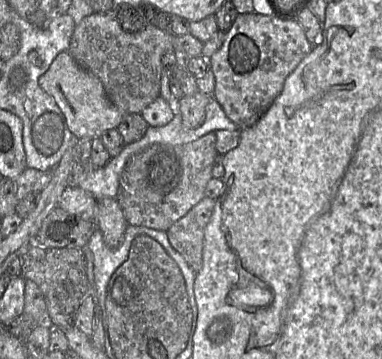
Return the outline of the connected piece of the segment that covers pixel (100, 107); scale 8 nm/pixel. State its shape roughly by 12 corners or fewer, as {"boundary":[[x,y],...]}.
{"boundary":[[68,51],[38,85],[75,139],[101,138],[124,117]]}

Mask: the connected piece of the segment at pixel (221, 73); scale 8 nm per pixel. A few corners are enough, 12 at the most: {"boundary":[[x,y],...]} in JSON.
{"boundary":[[238,13],[213,97],[251,127],[312,47],[297,20]]}

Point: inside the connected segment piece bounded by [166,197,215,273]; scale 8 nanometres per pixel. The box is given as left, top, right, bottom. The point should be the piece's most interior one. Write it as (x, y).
(186, 235)

